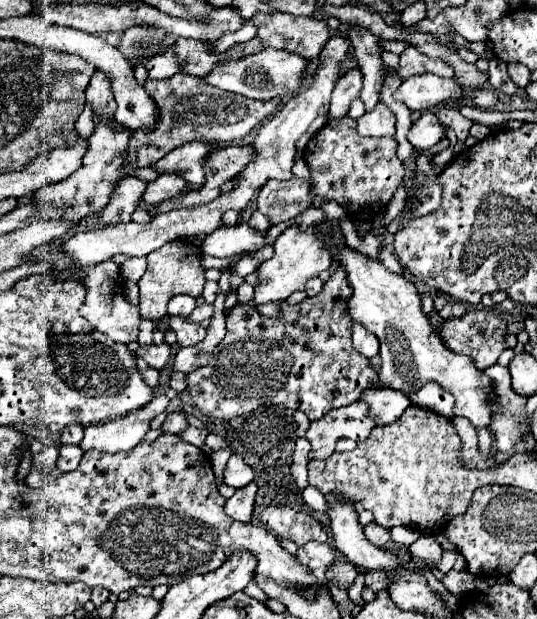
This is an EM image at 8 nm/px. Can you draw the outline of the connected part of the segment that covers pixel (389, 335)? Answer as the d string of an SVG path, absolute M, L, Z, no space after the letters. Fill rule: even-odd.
M336 248L340 264L346 270L346 278L354 288L354 294L348 302L348 310L354 322L366 324L380 340L380 358L382 368L378 378L386 388L400 390L406 396L410 388L420 388L422 384L436 382L440 388L454 396L454 416L464 416L472 422L474 428L488 428L492 422L492 380L478 372L474 362L468 356L460 356L448 350L436 328L430 324L422 312L418 290L404 276L388 272L380 262L346 248Z

